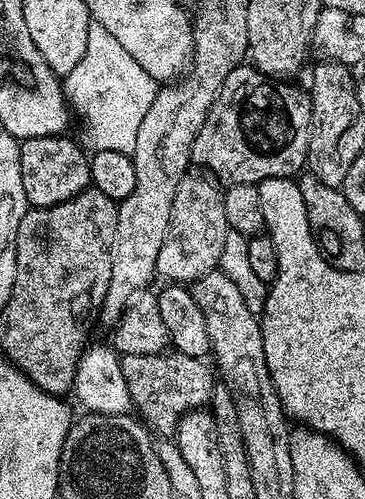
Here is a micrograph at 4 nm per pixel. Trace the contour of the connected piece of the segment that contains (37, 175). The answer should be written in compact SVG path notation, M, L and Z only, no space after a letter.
M67 134L34 137L20 143L20 164L22 165L22 185L28 194L29 208L53 207L62 199L85 191L90 186L89 156L79 142L68 139Z

